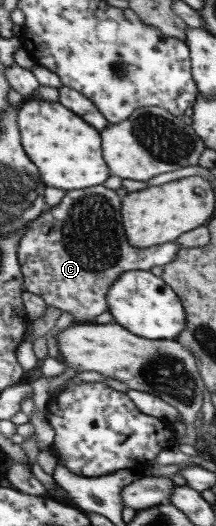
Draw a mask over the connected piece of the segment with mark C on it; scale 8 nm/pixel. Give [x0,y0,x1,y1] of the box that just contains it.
[16,185,179,323]

